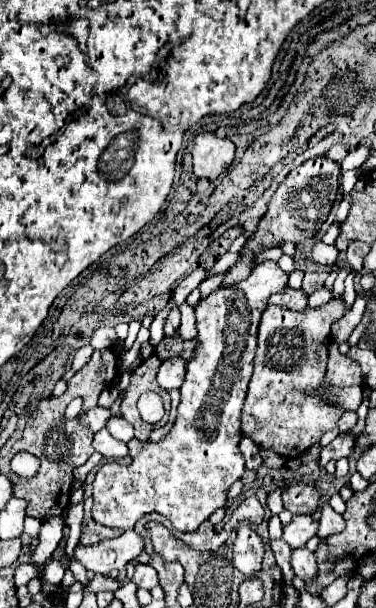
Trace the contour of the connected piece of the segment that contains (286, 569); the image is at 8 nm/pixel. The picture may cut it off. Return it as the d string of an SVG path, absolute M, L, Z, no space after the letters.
M274 540L272 542L272 552L276 556L276 562L282 570L282 576L284 576L284 582L286 584L292 584L294 580L294 572L292 572L292 566L290 566L290 554L292 554L292 548L284 542L284 540Z

